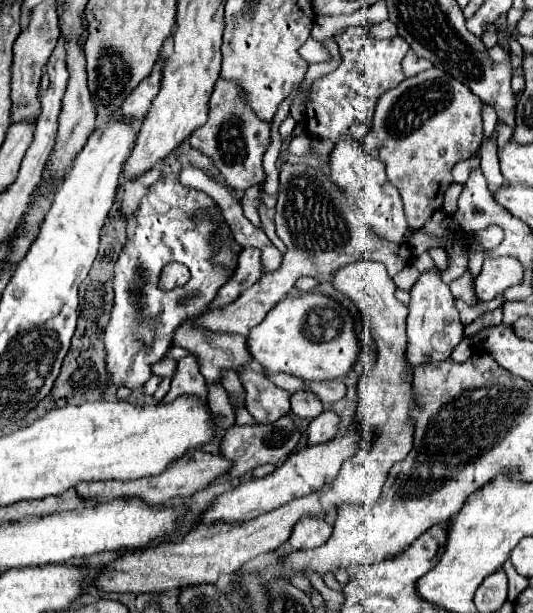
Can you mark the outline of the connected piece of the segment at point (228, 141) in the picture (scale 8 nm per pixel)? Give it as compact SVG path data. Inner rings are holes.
M219 79L215 83L215 91L209 101L209 119L203 127L199 127L191 137L189 145L203 155L207 155L215 167L221 171L225 183L237 191L245 191L265 179L265 171L261 167L263 153L267 151L271 139L269 129L272 121L261 121L247 109L239 97L239 89L235 83Z

